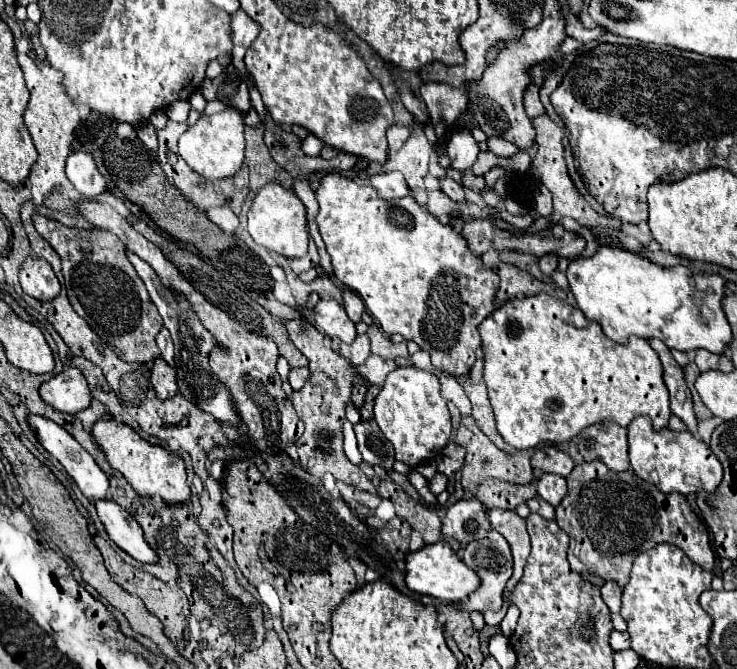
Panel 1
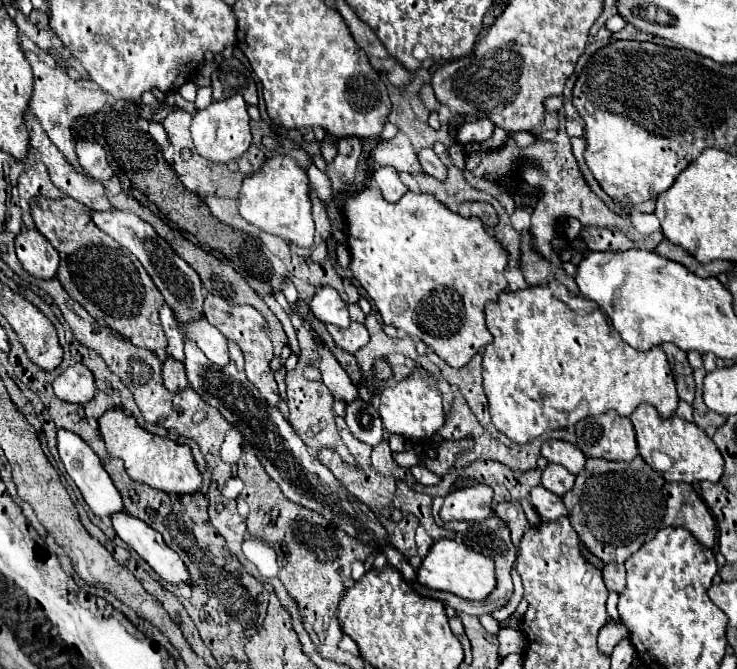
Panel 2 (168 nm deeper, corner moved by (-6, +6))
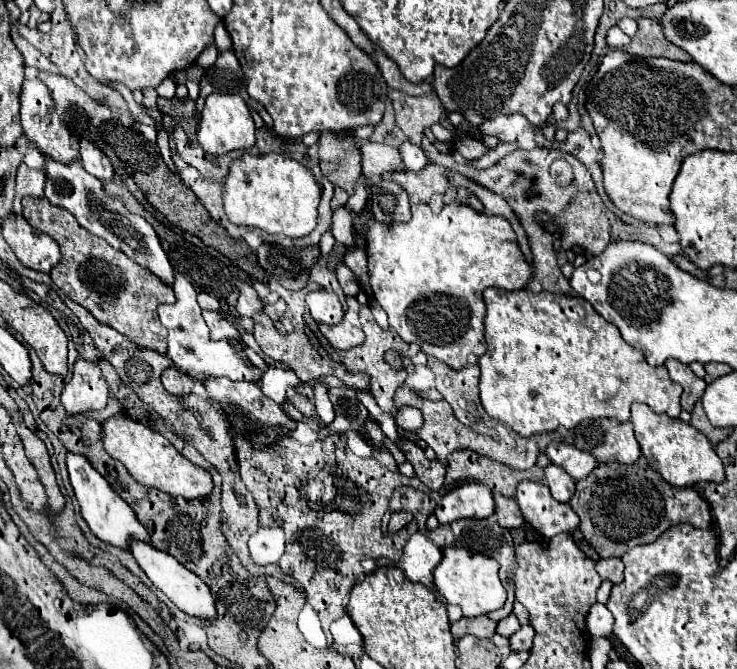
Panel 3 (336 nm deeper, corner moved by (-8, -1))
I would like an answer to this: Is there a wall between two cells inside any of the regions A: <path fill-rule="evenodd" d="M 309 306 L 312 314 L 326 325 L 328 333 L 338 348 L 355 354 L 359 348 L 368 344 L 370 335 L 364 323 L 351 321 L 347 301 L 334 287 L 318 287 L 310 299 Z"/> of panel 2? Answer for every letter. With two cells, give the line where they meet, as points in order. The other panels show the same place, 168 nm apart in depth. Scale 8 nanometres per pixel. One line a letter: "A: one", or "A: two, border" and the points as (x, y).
A: two, border (351, 321), (346, 327), (340, 327), (333, 323), (325, 324)

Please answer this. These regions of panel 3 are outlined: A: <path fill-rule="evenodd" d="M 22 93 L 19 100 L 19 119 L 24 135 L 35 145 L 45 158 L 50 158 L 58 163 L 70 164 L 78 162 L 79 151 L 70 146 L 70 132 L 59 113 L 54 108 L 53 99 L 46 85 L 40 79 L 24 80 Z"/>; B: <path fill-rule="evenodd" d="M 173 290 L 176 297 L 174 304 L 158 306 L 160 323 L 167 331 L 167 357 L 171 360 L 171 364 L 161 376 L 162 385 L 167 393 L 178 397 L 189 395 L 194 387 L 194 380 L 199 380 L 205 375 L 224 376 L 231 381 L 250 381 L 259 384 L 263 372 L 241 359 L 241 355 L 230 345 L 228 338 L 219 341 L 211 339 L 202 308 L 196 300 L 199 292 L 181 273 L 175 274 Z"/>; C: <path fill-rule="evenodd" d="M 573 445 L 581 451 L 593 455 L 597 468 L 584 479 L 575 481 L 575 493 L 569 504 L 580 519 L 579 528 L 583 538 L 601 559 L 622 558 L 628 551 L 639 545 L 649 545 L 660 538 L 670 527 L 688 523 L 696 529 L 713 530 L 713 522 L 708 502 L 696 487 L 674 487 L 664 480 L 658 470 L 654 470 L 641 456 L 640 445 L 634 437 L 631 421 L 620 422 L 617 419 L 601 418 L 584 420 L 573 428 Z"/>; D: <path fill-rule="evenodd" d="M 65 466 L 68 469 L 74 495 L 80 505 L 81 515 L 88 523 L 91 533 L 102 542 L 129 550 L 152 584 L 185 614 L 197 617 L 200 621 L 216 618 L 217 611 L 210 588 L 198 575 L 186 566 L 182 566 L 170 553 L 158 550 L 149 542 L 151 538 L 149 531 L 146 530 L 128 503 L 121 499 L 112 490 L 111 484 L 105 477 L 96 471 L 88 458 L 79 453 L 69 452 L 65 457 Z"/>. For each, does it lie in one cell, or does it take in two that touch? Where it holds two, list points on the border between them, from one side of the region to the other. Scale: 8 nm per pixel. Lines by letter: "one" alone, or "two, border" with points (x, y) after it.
A: one
B: two, border (171, 364), (173, 363), (193, 380)
C: two, border (641, 456), (631, 464), (624, 465), (618, 462), (597, 464)
D: two, border (148, 542), (133, 538), (128, 542), (129, 549)

